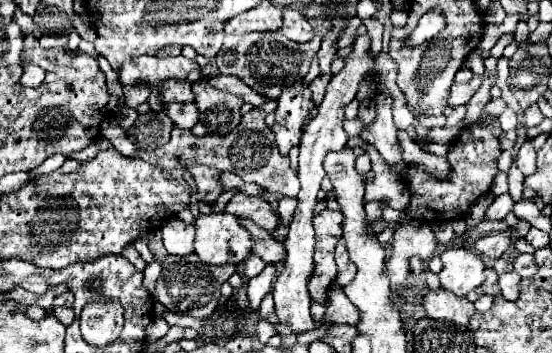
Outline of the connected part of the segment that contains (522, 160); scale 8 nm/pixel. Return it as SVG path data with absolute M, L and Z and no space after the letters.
M526 140L518 154L518 168L524 176L530 176L536 172L536 150L532 146L532 140Z

